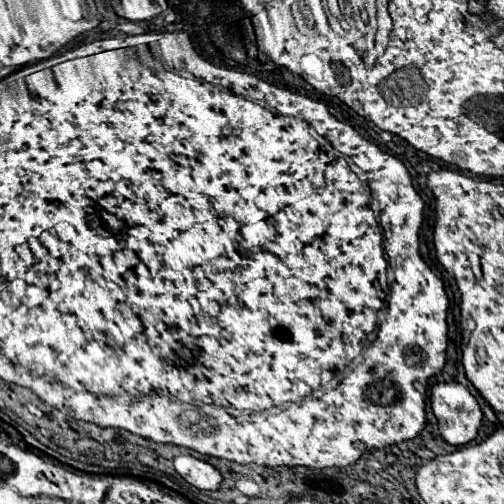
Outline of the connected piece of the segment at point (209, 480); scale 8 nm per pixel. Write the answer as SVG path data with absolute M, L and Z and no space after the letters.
M176 456L174 470L192 486L200 490L218 490L222 482L222 474L204 460L194 456Z

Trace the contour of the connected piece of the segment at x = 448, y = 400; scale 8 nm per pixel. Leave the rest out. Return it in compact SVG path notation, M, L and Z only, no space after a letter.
M438 382L432 386L430 398L432 398L434 416L438 418L438 426L440 426L438 430L448 444L462 446L462 444L468 444L470 440L476 438L480 422L482 422L482 410L480 410L476 398L472 396L472 392L464 384L460 384L460 382Z

